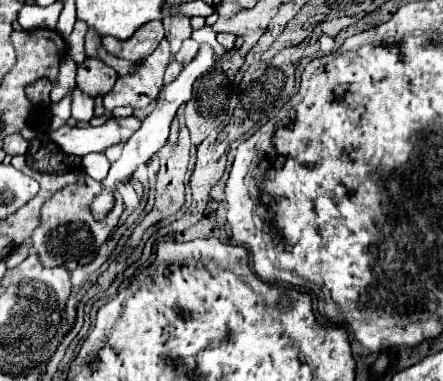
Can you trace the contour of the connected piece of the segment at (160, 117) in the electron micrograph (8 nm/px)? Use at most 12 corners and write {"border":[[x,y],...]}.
{"border":[[201,43],[175,81],[163,85],[153,113],[123,143],[91,213],[101,221],[115,191],[167,143],[179,105],[215,63]]}

